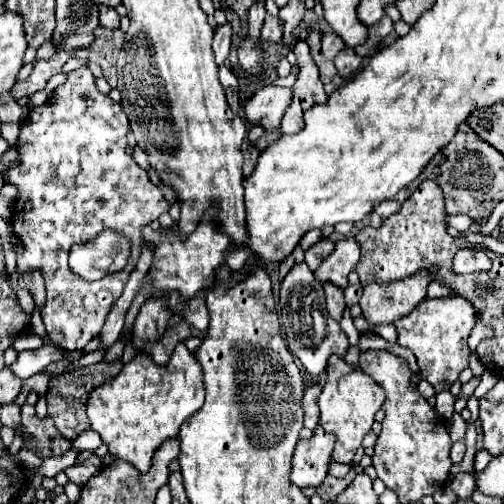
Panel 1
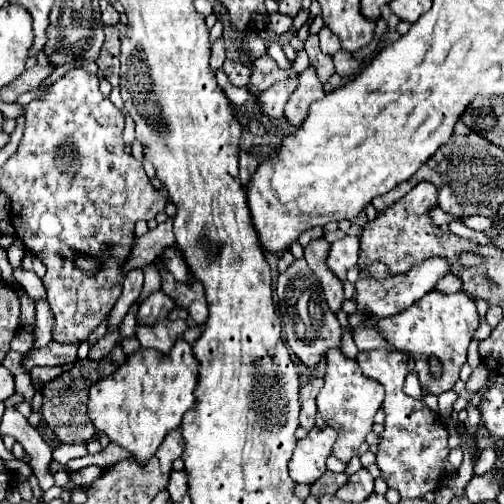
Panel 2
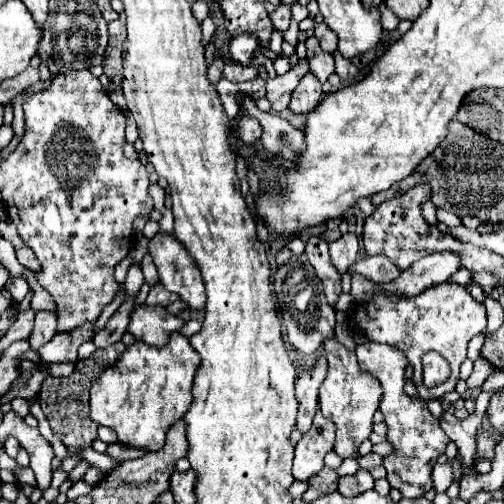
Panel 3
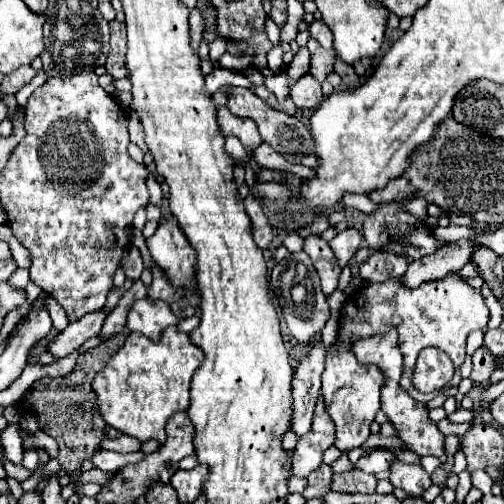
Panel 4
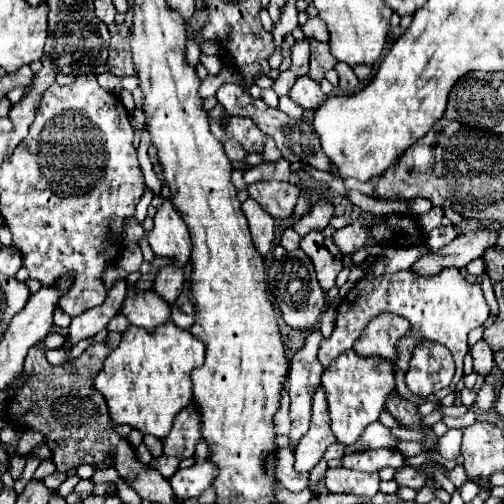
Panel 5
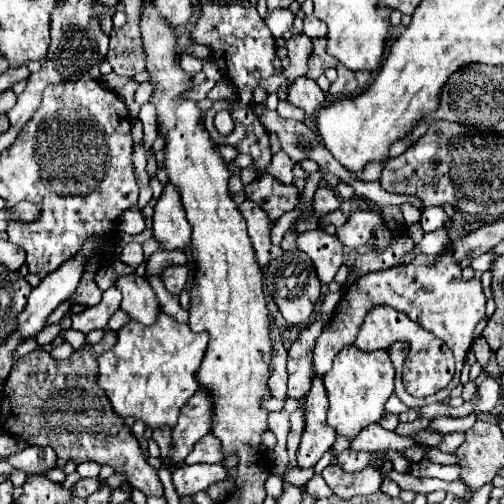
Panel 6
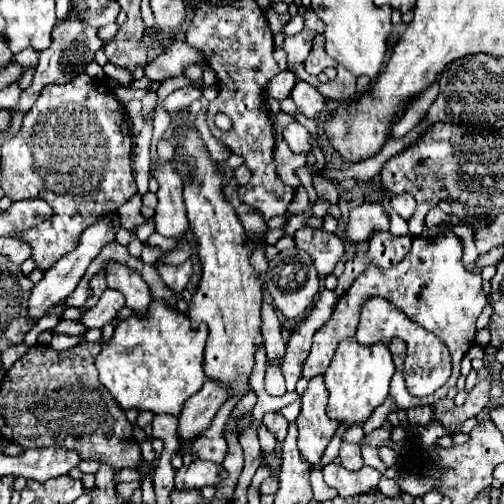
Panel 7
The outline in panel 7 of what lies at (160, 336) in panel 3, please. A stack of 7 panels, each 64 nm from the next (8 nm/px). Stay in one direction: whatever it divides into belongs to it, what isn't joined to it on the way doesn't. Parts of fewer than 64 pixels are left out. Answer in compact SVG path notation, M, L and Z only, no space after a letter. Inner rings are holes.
M108 262L106 264L106 278L108 278L108 288L114 288L118 292L124 294L126 298L126 306L140 318L146 316L148 306L152 302L152 294L148 284L142 280L142 276L118 262Z

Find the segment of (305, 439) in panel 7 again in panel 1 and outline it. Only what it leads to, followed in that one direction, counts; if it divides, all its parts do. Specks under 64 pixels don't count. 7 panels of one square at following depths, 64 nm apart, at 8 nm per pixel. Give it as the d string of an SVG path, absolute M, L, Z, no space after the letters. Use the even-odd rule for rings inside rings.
M322 426L316 428L310 440L300 440L292 460L292 484L296 484L298 488L320 486L328 474L332 448L334 436L324 432Z

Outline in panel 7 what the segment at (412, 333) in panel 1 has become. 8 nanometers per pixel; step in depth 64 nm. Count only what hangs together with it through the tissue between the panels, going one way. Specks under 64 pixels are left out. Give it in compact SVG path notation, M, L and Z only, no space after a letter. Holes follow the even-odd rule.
M446 232L444 236L436 236L436 240L432 240L432 242L426 238L414 238L412 250L406 254L406 258L402 262L398 262L396 266L392 266L388 270L378 268L378 266L370 266L364 274L360 274L354 280L354 284L350 286L350 290L340 298L340 316L338 316L338 304L336 304L332 318L314 336L310 356L302 368L304 378L310 380L310 378L324 374L328 370L328 364L330 364L339 342L346 338L354 338L364 302L374 296L380 296L380 298L390 300L410 320L418 322L426 330L434 332L448 346L452 358L454 358L454 374L448 380L448 384L442 390L434 392L432 396L416 398L406 390L406 384L402 380L402 362L406 356L406 344L402 340L394 338L388 345L390 352L392 352L392 358L394 358L394 364L396 364L396 374L394 374L392 386L390 386L390 398L394 398L398 402L398 408L402 408L402 410L432 404L434 400L444 398L460 376L460 362L462 362L464 354L470 350L470 346L474 344L476 320L486 306L486 294L482 290L482 280L478 274L472 274L464 268L462 248L464 246L454 232Z

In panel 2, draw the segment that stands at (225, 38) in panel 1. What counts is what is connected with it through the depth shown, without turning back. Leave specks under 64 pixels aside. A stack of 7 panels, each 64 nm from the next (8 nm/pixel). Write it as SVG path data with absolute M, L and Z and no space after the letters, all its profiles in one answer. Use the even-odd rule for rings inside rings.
M220 36L220 38L212 44L212 58L210 58L212 70L216 72L218 68L222 68L224 60L226 60L226 46L224 46L224 38Z

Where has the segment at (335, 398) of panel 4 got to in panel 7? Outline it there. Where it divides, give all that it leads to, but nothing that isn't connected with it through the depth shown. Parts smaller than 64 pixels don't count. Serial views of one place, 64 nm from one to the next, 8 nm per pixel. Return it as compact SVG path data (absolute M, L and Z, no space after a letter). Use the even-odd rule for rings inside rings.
M354 338L340 342L330 362L330 368L324 374L326 390L330 394L328 418L338 420L344 426L364 424L372 416L372 412L388 398L392 374L394 374L394 364L386 344L360 346Z

